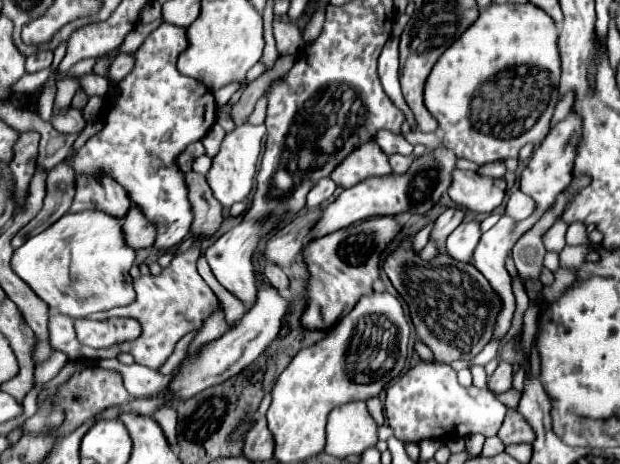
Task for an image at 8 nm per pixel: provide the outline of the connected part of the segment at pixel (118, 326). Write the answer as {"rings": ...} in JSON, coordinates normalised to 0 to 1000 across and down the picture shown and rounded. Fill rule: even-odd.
{"rings":[[[177,685],[171,694],[123,690],[126,733],[150,750],[174,750],[190,737],[219,733],[226,724],[226,694],[216,685]]]}

